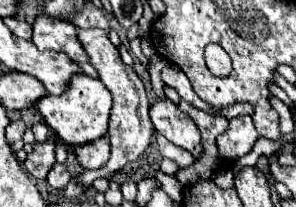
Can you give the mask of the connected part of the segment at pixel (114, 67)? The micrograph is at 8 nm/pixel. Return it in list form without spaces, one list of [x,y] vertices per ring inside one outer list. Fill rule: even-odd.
[[[100,28],[78,30],[78,38],[90,56],[92,66],[98,70],[100,80],[104,82],[104,86],[110,90],[110,94],[114,98],[114,106],[112,106],[112,114],[110,114],[110,128],[108,128],[112,152],[110,152],[110,160],[98,170],[98,172],[102,172],[100,174],[102,178],[110,178],[110,174],[116,174],[118,170],[122,170],[126,166],[126,162],[132,162],[138,156],[142,156],[142,152],[150,144],[154,126],[152,126],[150,114],[148,114],[148,98],[146,98],[142,80],[138,78],[138,74],[134,72],[132,66],[122,62],[116,46],[110,42],[110,38],[104,30],[100,30]]]

